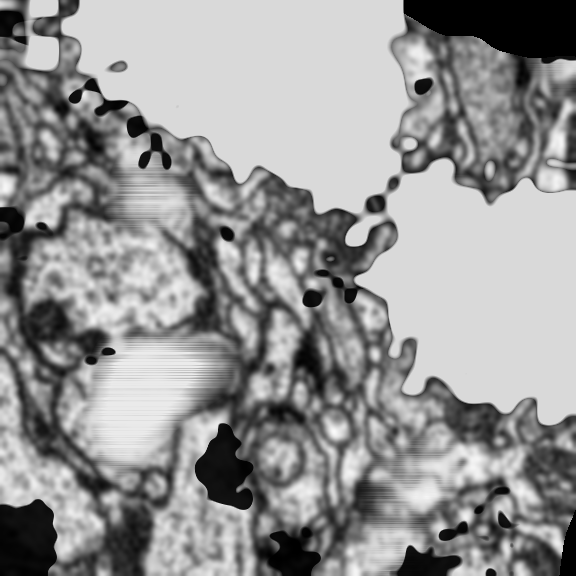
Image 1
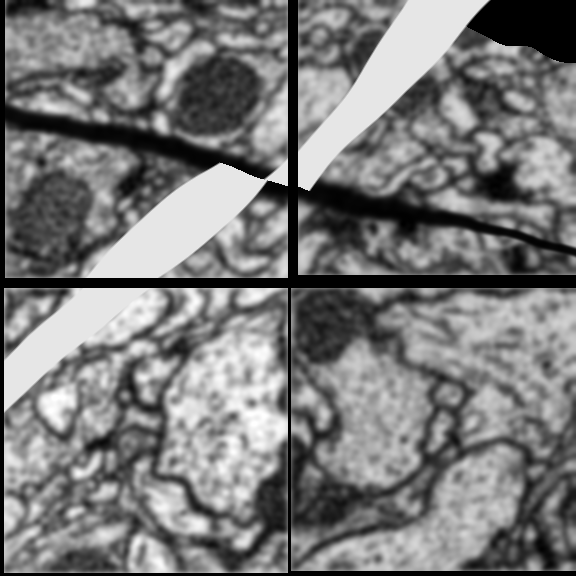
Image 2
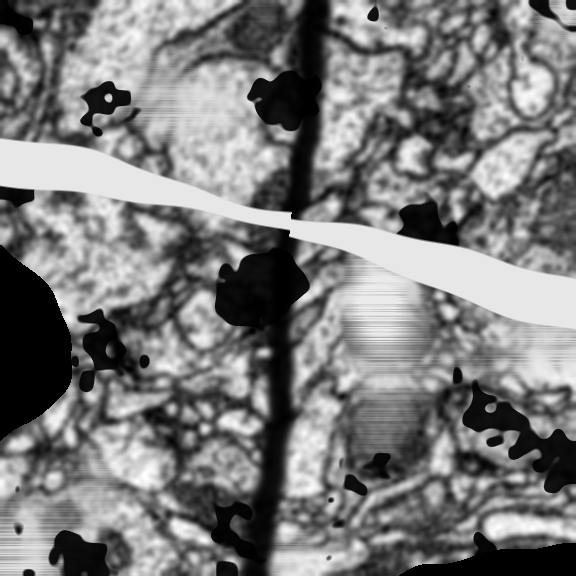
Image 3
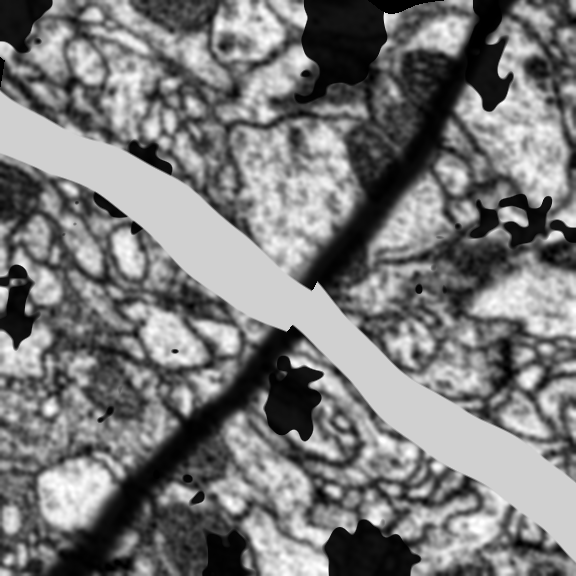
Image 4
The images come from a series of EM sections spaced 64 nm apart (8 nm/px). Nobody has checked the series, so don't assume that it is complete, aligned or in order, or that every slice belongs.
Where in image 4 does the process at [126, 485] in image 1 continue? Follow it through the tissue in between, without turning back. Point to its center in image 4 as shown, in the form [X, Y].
[452, 171]

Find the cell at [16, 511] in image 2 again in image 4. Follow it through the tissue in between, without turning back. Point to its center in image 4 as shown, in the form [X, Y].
[90, 70]

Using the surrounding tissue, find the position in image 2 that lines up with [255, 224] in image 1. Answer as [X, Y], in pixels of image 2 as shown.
[220, 265]

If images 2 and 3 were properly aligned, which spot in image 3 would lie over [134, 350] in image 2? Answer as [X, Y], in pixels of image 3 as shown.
[494, 131]

